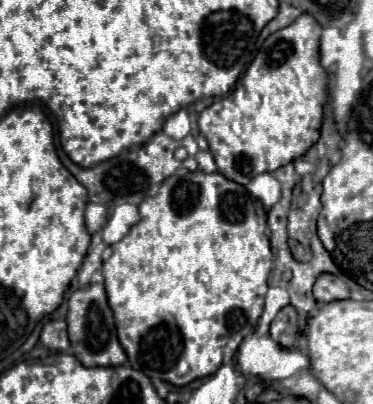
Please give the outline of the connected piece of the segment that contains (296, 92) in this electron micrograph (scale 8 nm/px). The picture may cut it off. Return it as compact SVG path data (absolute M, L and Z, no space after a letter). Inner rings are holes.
M310 14L270 34L244 72L242 86L216 102L216 108L212 104L202 110L200 134L208 140L214 162L228 180L248 184L254 176L296 160L320 138L328 82L318 60L320 34L322 26Z

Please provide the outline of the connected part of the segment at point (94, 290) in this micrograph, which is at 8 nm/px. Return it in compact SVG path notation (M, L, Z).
M90 284L86 288L76 290L68 300L68 338L70 338L70 352L84 364L84 366L120 366L126 362L126 352L120 348L116 326L112 318L112 310L106 300L104 284Z

